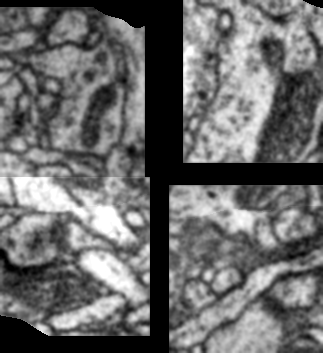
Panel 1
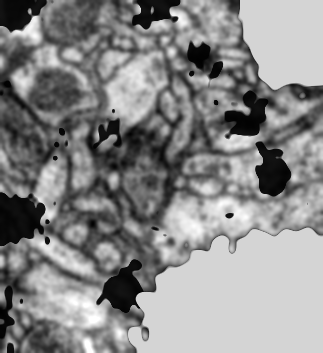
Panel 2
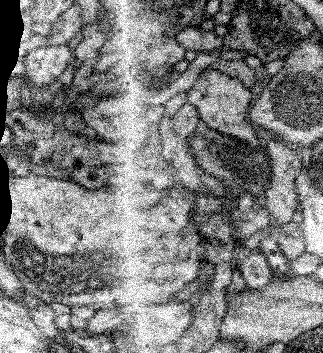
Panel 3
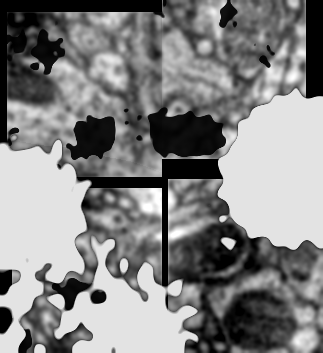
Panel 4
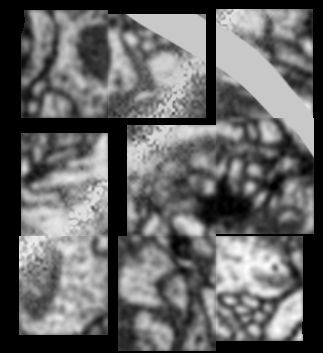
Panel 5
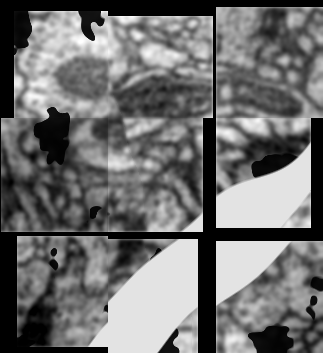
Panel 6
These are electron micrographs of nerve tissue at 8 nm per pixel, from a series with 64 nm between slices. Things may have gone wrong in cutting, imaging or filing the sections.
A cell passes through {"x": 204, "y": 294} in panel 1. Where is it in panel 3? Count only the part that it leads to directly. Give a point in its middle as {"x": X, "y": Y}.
{"x": 291, "y": 247}

